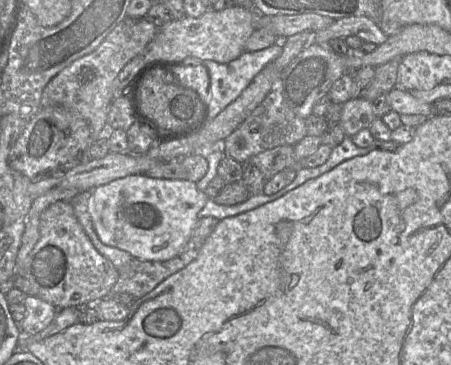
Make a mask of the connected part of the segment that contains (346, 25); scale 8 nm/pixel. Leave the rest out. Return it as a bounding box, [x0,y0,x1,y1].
[310,16,388,45]

